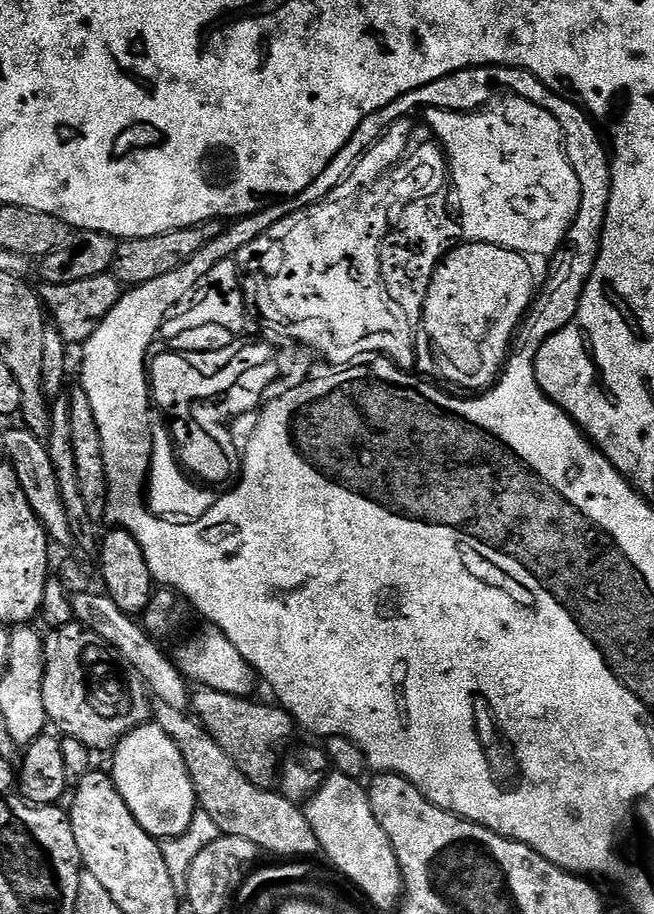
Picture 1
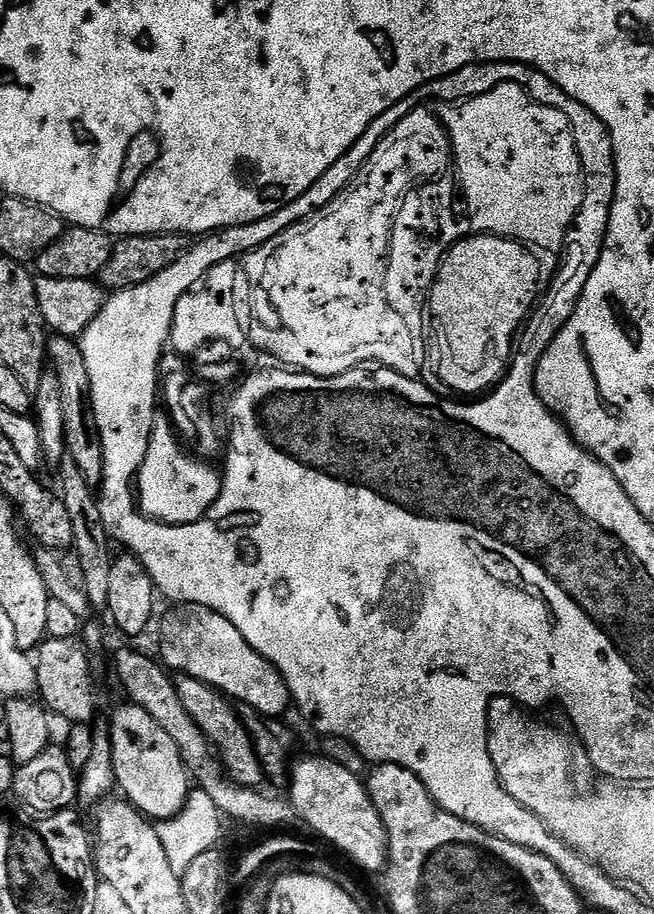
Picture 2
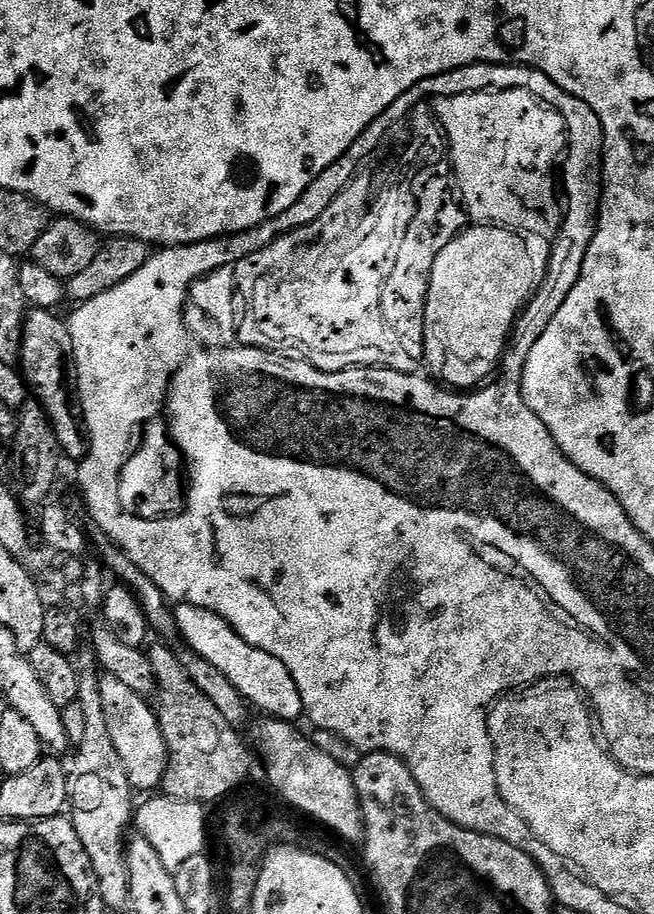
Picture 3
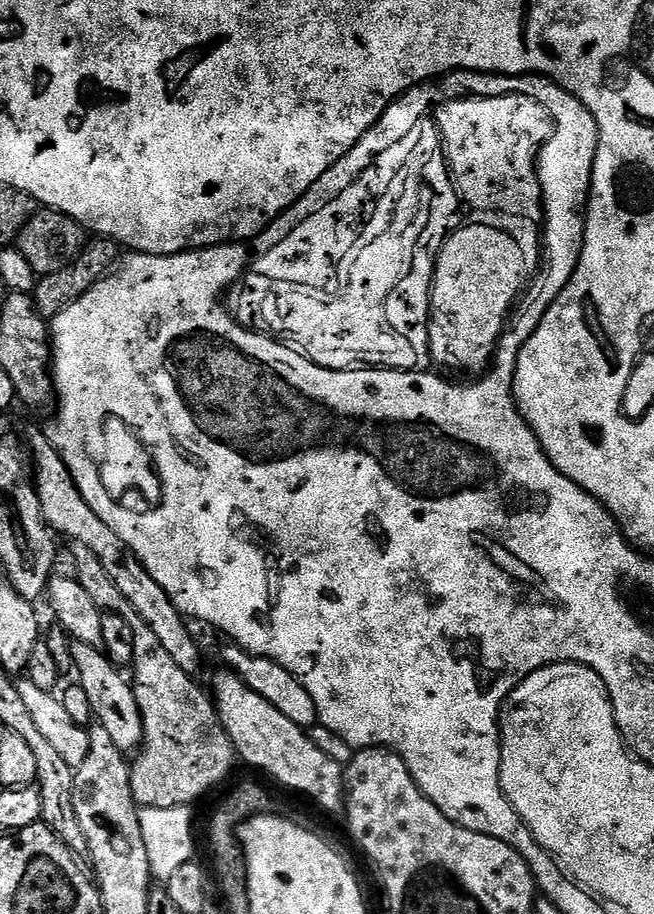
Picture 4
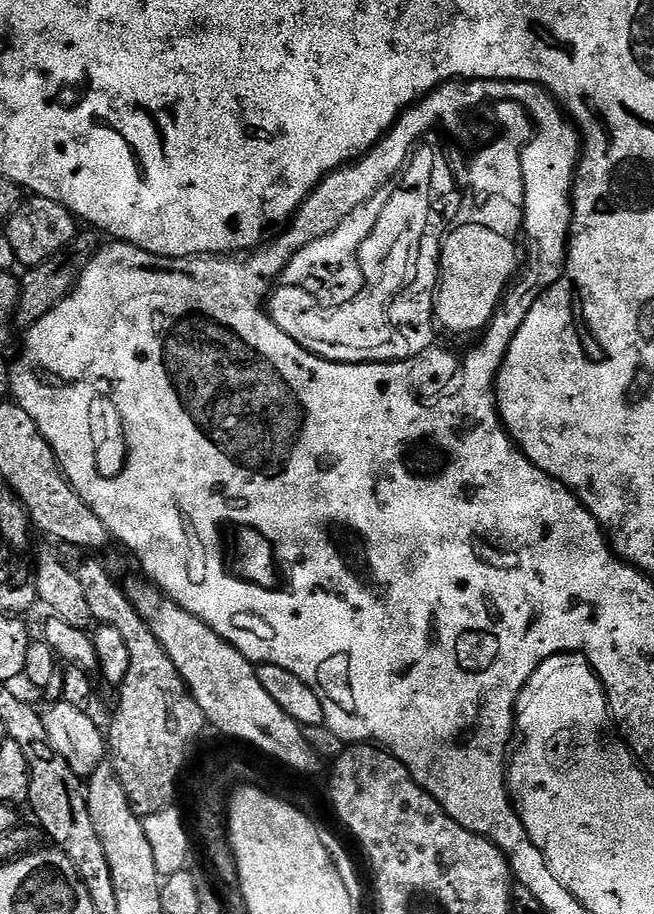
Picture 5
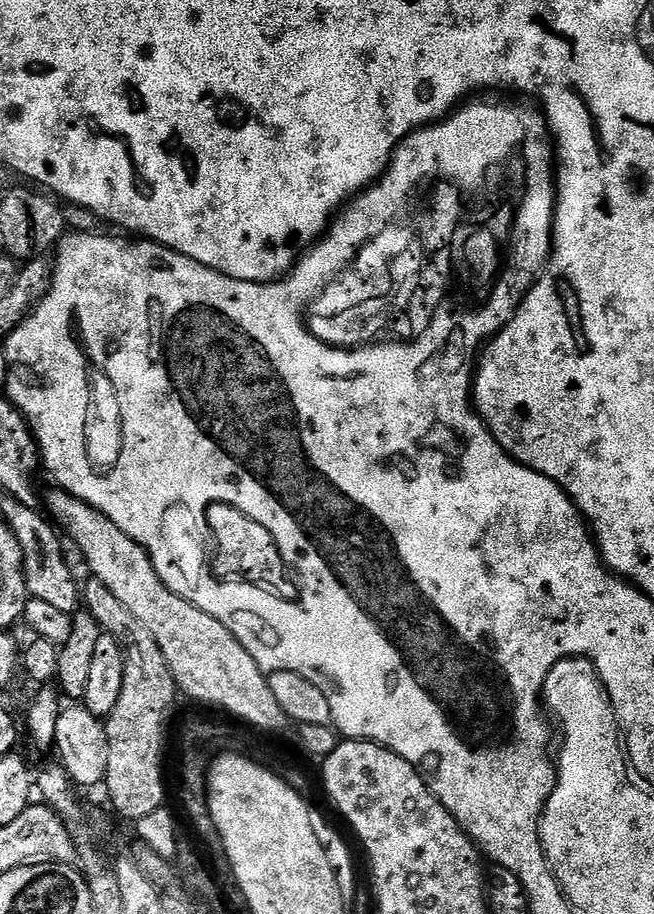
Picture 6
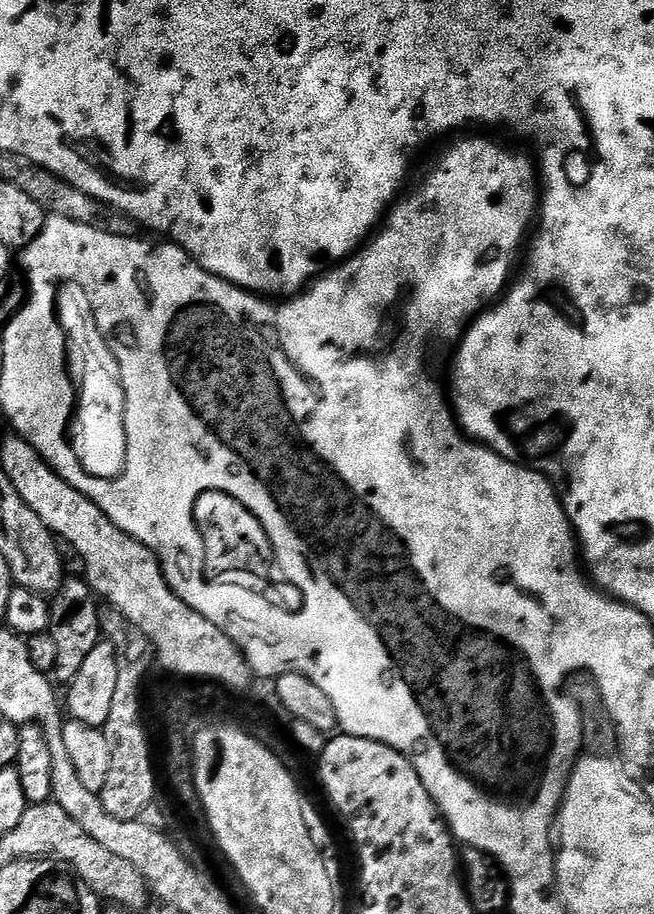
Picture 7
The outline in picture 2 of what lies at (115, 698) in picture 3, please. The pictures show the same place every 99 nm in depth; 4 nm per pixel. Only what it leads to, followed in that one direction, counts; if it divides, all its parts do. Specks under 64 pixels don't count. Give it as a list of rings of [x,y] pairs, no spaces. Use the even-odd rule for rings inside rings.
[[[124,702],[110,721],[113,770],[119,791],[139,812],[159,822],[178,815],[188,800],[190,773],[184,767],[180,747],[137,704]]]

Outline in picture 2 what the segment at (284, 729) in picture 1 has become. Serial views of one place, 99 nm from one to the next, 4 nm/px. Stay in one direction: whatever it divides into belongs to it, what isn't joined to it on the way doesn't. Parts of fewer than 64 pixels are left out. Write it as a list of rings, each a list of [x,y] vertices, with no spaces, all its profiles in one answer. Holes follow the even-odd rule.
[[[180,674],[175,677],[175,681],[178,698],[182,698],[182,706],[186,706],[190,718],[194,718],[194,722],[218,749],[227,771],[234,774],[235,779],[242,782],[245,788],[259,789],[260,783],[263,785],[266,780],[264,768],[260,764],[254,742],[244,729],[244,723],[237,716],[235,707],[229,703],[224,693],[216,691],[209,684],[204,684],[192,676]]]

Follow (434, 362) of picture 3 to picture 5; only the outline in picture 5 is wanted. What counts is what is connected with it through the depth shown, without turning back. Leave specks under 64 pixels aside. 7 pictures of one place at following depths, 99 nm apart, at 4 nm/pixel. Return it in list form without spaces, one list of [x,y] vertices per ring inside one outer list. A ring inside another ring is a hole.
[[[463,223],[447,233],[441,245],[440,278],[433,305],[433,315],[442,328],[454,334],[472,334],[483,331],[495,319],[506,288],[515,279],[512,268],[516,245],[490,230],[467,228]]]

